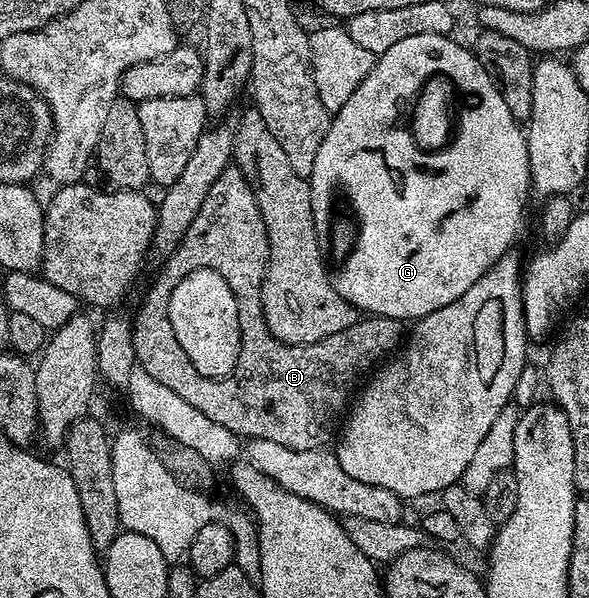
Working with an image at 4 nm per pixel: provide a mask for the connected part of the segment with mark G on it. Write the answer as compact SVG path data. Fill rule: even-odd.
M421 33L417 37L405 37L405 41L397 41L397 45L385 49L385 53L378 56L373 65L373 69L369 73L369 77L365 77L365 81L361 81L361 85L357 85L357 93L353 93L353 97L349 97L349 101L345 101L345 105L341 105L341 109L334 112L329 129L325 133L325 141L321 141L321 149L317 149L317 161L313 161L313 173L309 180L311 184L311 200L313 201L313 221L317 229L317 241L319 248L323 251L323 258L329 264L329 274L331 276L331 284L337 294L345 301L349 301L360 312L366 313L368 316L383 316L385 318L393 318L400 321L418 321L423 319L429 313L433 313L437 309L441 309L444 305L449 305L453 301L457 301L465 293L465 289L469 289L469 285L473 285L476 281L495 264L502 255L508 254L512 250L511 247L515 243L515 238L523 231L523 222L527 219L527 194L532 194L531 185L531 169L529 167L529 153L527 152L527 136L524 128L521 126L520 120L513 117L513 113L509 113L509 105L505 105L505 97L501 97L498 85L489 77L489 73L485 73L485 69L481 65L481 61L477 61L474 50L462 47L459 43L454 43L454 38L446 35L430 35L429 33ZM434 75L446 75L452 83L455 84L455 90L461 96L461 102L457 107L457 122L453 127L453 134L446 147L438 151L425 151L423 148L415 144L415 139L411 135L411 112L415 106L415 98L419 96L419 91L425 85L427 79L431 79Z

